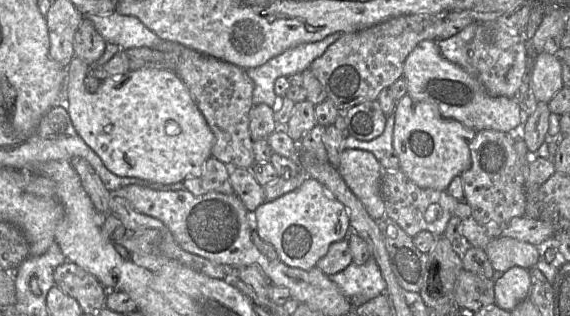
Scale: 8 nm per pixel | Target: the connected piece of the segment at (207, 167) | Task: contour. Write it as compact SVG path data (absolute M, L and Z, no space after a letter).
M213 156L205 161L199 177L187 178L182 183L185 189L195 196L201 196L209 192L226 195L235 193L230 183L226 165Z

